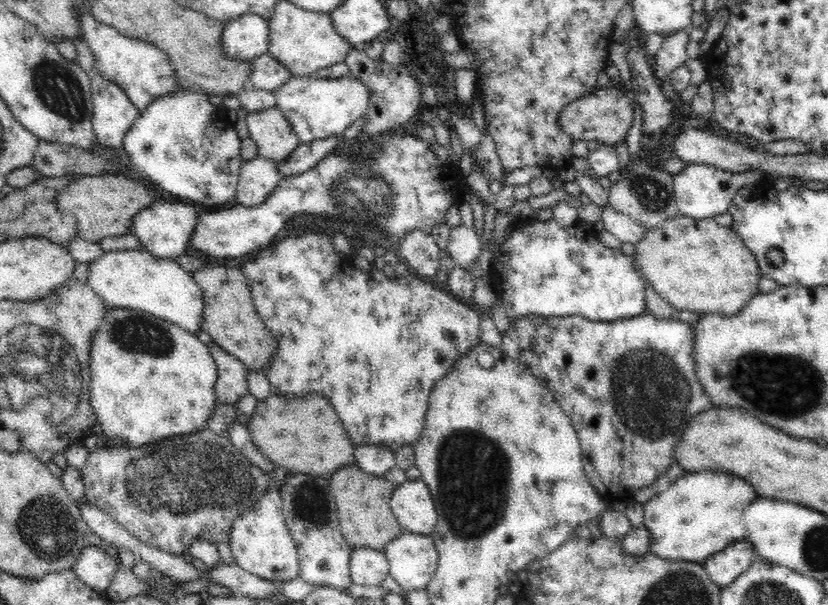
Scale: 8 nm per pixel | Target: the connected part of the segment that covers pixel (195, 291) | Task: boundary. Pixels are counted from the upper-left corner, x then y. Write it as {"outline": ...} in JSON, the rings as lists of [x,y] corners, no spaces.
{"outline":[[[138,250],[113,251],[92,259],[87,266],[87,285],[108,307],[144,311],[194,334],[202,330],[204,290],[194,275],[180,268],[173,258],[159,258]]]}

